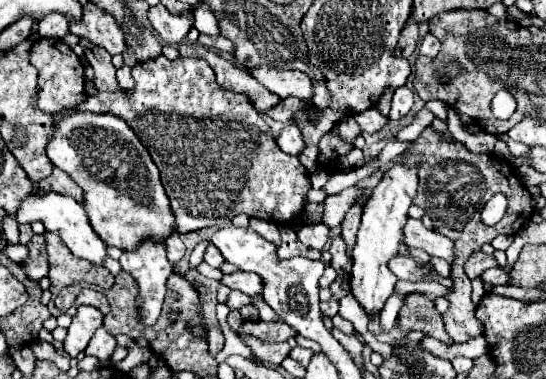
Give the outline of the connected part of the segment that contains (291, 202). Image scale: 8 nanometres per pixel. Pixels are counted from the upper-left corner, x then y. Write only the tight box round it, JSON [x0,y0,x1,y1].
[77,56,311,234]

